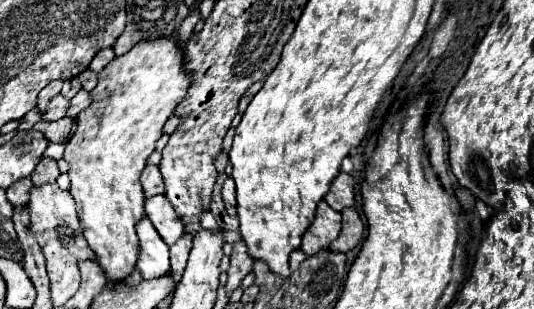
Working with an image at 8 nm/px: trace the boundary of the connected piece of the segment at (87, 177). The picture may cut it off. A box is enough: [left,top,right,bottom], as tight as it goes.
[64,36,190,282]

